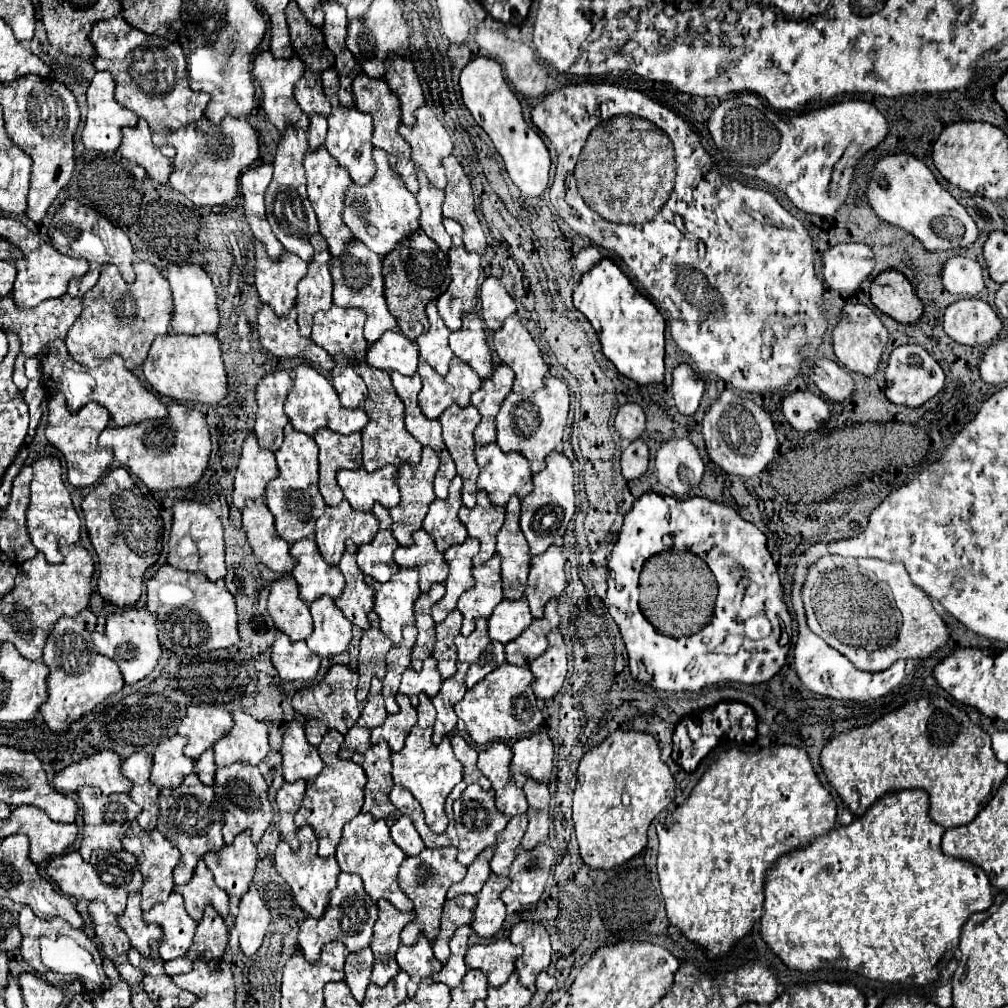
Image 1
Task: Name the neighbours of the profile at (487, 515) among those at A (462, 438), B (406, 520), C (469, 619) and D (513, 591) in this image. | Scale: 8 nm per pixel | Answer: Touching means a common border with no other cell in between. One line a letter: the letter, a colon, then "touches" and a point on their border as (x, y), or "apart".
A: touches (475, 502)
B: apart
C: touches (484, 562)
D: touches (499, 529)

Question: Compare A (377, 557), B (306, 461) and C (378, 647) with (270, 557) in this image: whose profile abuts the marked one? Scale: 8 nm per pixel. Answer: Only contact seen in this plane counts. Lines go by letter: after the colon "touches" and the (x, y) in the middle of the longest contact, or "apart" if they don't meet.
A: apart
B: touches (274, 523)
C: apart

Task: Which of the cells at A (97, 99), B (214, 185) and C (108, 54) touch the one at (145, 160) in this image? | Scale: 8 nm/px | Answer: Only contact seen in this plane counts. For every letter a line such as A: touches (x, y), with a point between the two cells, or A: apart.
A: touches (122, 132)
B: touches (171, 173)
C: touches (144, 119)

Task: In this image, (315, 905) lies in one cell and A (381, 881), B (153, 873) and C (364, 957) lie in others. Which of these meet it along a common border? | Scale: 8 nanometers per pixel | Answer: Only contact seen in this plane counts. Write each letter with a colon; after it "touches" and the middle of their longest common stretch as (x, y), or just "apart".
A: touches (338, 863)
B: apart
C: apart

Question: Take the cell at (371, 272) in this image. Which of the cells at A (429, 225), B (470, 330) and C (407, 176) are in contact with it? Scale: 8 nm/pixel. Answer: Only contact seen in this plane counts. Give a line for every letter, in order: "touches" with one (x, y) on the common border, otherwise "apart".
A: apart
B: apart
C: apart

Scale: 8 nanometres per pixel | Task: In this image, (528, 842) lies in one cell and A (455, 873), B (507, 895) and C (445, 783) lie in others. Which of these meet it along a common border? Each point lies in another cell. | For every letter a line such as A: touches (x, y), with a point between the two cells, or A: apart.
A: apart
B: touches (529, 849)
C: apart

